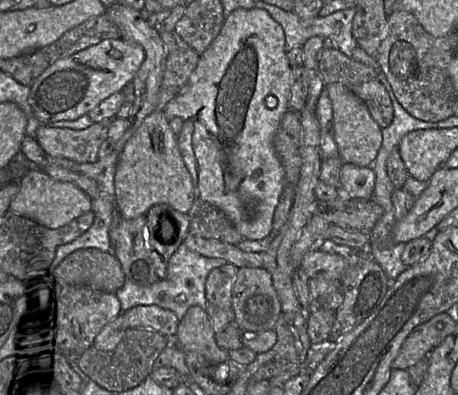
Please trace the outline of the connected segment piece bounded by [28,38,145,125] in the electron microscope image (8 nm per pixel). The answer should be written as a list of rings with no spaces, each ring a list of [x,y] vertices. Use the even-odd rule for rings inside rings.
[[[105,39],[75,54],[57,60],[30,86],[28,102],[41,125],[76,120],[103,100],[133,81],[145,59],[139,44],[119,39]]]

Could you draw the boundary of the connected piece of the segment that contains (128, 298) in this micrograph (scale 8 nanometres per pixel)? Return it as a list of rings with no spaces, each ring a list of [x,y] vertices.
[[[158,280],[149,286],[139,286],[130,281],[126,281],[114,295],[119,300],[122,313],[136,306],[155,305],[172,311],[181,321],[183,319],[182,314],[185,312],[185,308],[181,308],[181,305],[176,303],[175,299],[168,298],[163,300],[163,296],[157,296],[157,291],[168,284],[169,282],[167,281]]]

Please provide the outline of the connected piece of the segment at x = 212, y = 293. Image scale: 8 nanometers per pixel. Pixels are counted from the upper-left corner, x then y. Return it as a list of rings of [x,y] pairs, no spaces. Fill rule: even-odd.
[[[226,263],[209,272],[205,284],[205,295],[209,304],[231,313],[232,288],[238,269],[232,264]]]

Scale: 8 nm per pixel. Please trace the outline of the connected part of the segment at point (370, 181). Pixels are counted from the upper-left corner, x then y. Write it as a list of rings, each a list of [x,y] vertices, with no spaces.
[[[344,163],[340,172],[340,194],[350,199],[371,199],[376,183],[372,167]]]

